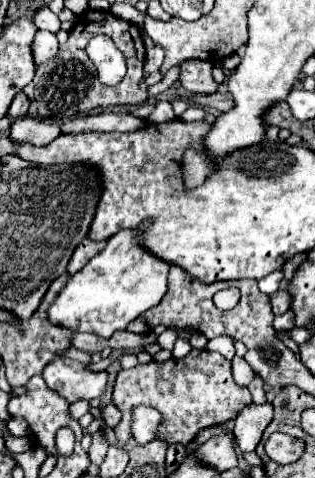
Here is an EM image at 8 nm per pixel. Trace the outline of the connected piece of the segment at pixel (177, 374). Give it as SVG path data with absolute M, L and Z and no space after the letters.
M191 350L183 360L167 360L167 362L149 362L137 364L131 370L121 370L115 380L113 404L123 412L123 420L119 422L117 440L119 446L131 438L131 408L137 404L159 406L159 410L167 412L183 412L183 440L191 440L199 430L225 424L235 420L237 414L251 404L251 394L247 388L241 388L233 382L231 362L221 354L209 350Z

